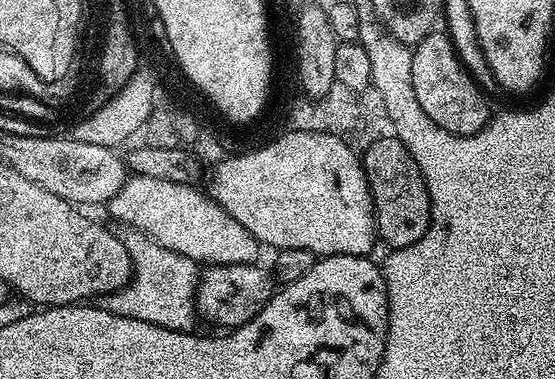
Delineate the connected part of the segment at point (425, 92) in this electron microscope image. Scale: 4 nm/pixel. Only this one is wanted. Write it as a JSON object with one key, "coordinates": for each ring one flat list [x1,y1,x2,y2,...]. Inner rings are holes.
{"coordinates":[[434,29,422,41,412,47,410,77,414,85,414,97,422,105,422,113,442,125,451,135,478,133,492,118,493,108,488,108,489,96,476,84,474,77,462,65,447,30]]}

